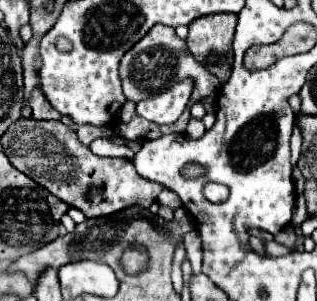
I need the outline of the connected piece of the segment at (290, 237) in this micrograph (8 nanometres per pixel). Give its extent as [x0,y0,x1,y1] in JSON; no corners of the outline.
[274,225,296,247]

